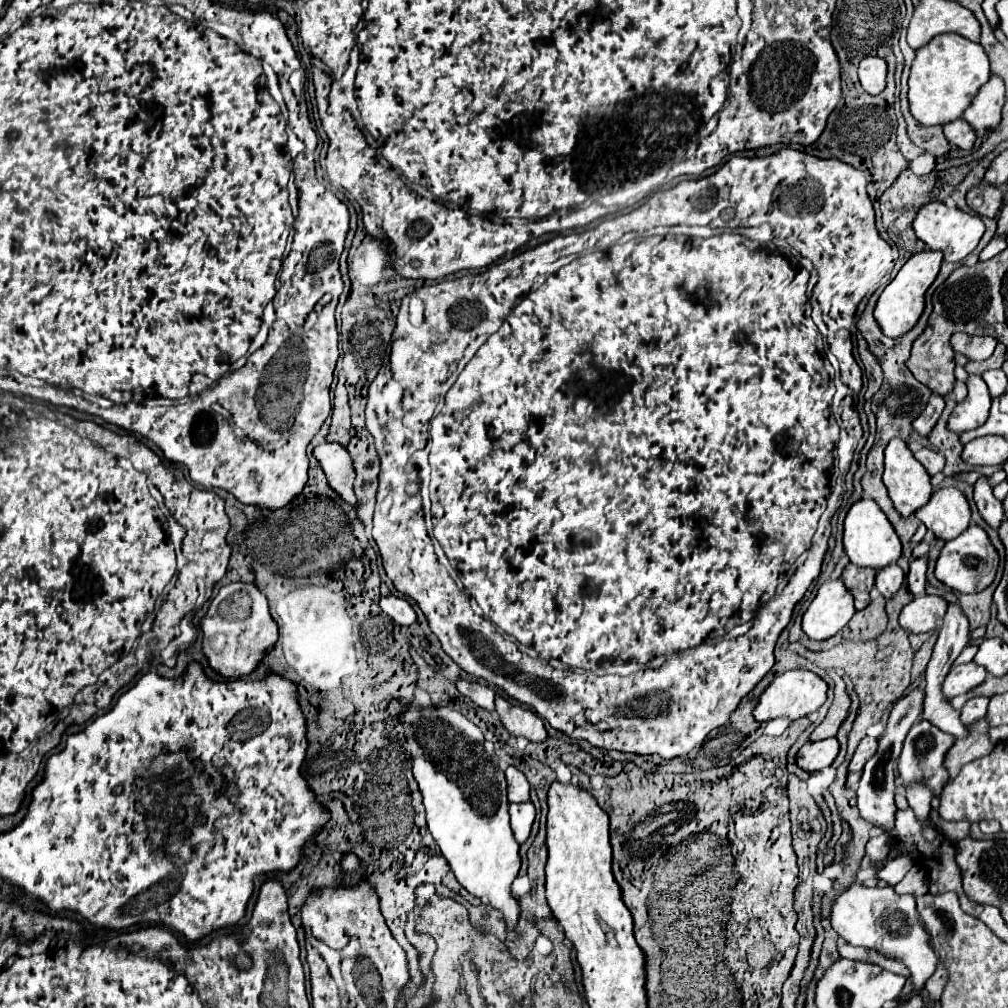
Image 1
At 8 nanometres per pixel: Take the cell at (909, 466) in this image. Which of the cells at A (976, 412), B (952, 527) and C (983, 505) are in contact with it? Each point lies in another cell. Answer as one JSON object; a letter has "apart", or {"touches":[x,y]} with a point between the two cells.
{"A":"apart","B":{"touches":[925,504]},"C":"apart"}

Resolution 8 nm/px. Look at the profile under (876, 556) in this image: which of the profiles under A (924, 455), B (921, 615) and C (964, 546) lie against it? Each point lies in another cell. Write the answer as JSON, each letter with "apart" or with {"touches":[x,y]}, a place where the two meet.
{"A":"apart","B":"apart","C":"apart"}

